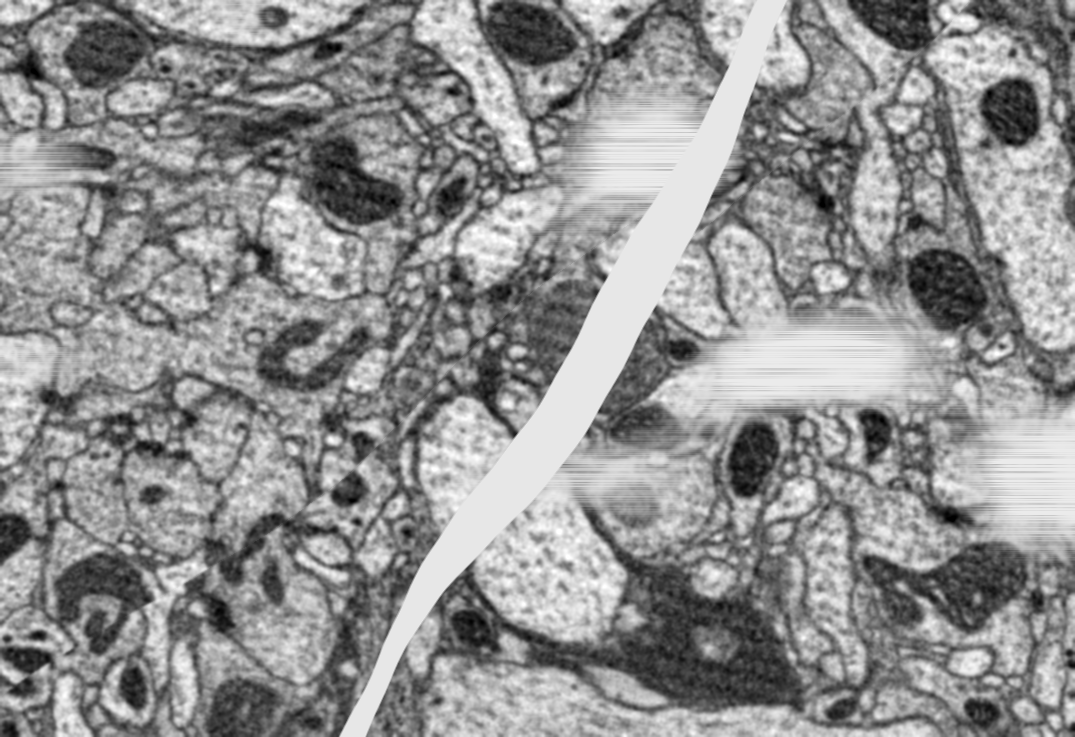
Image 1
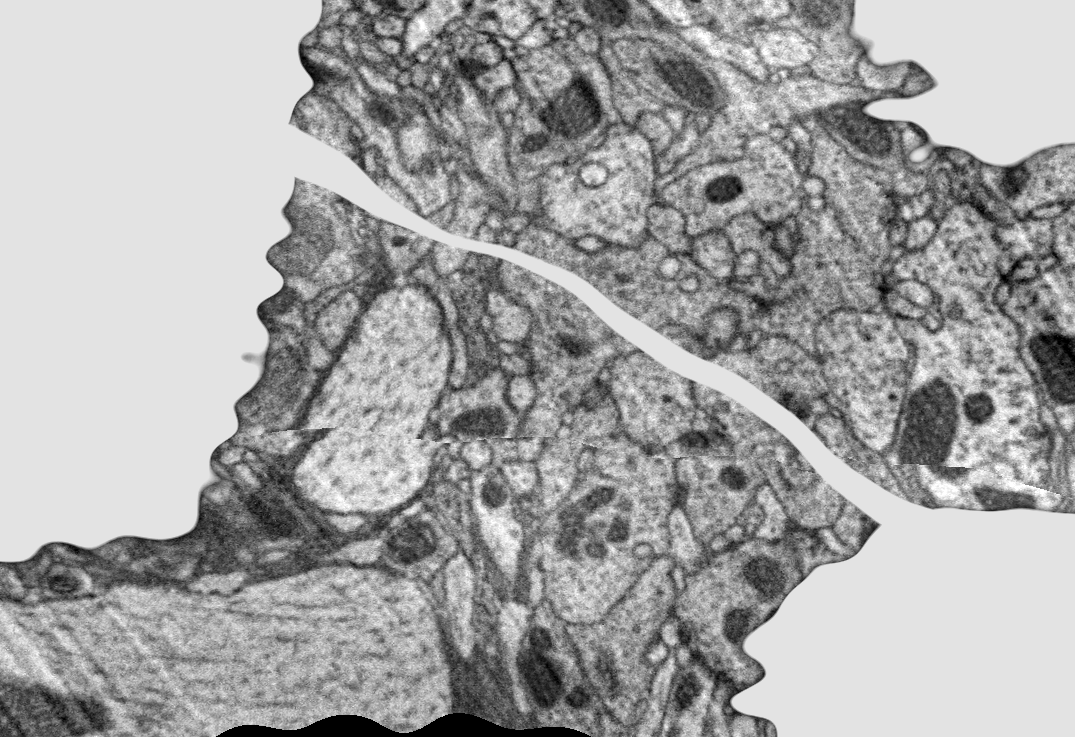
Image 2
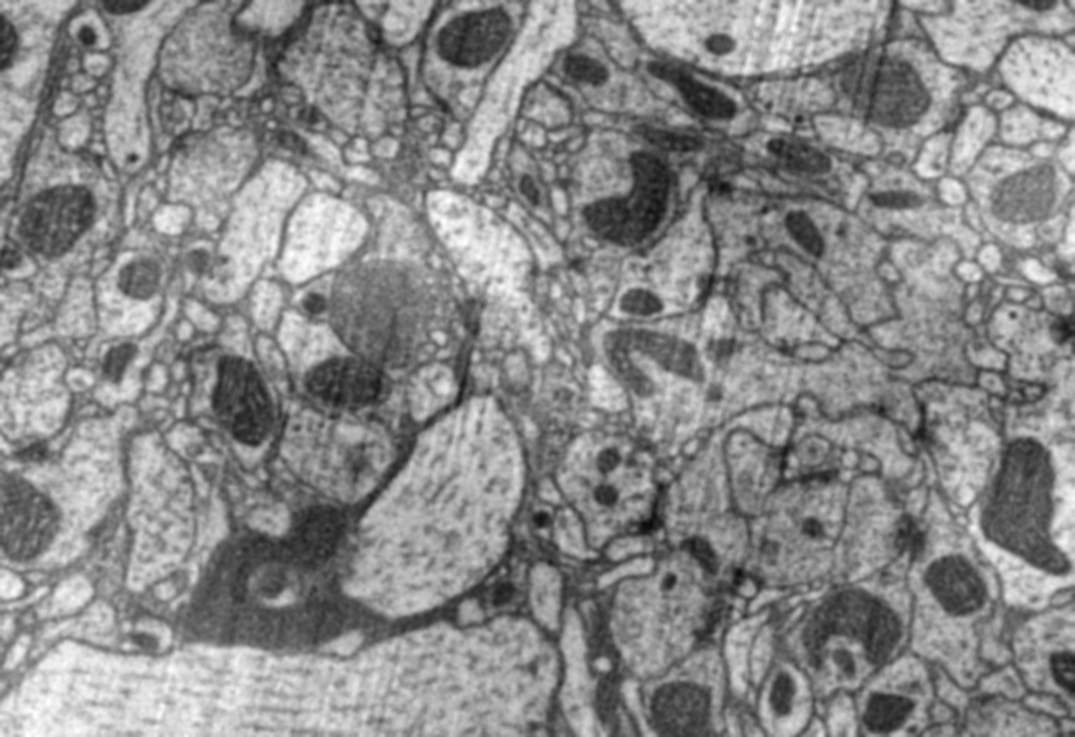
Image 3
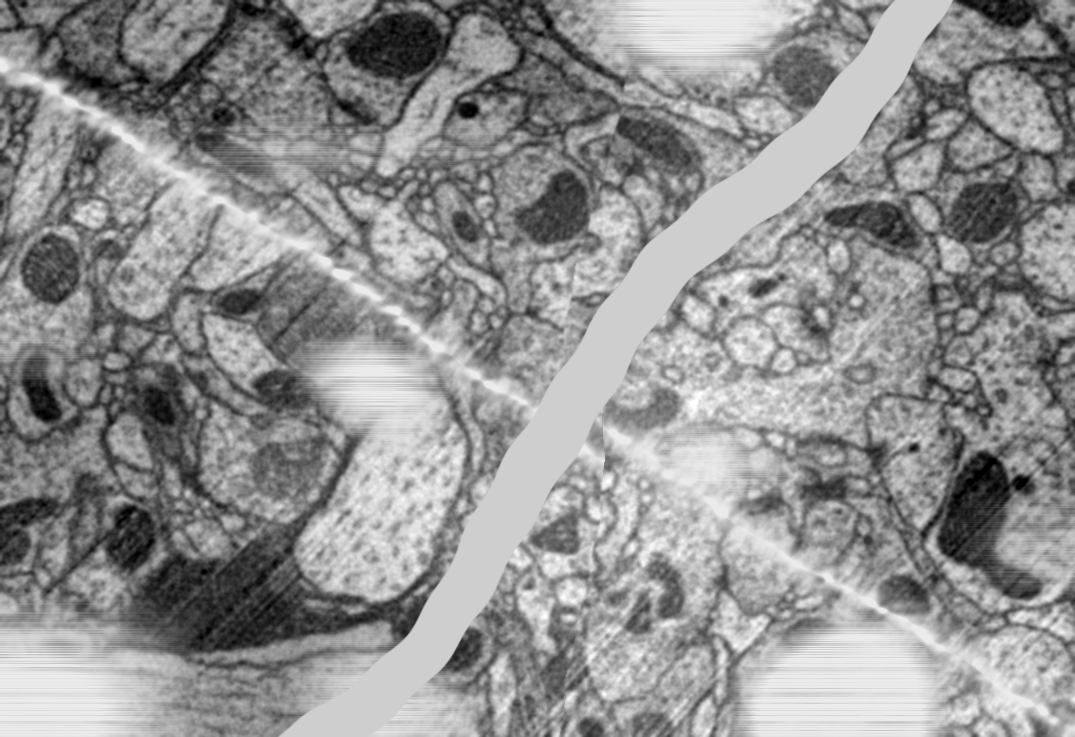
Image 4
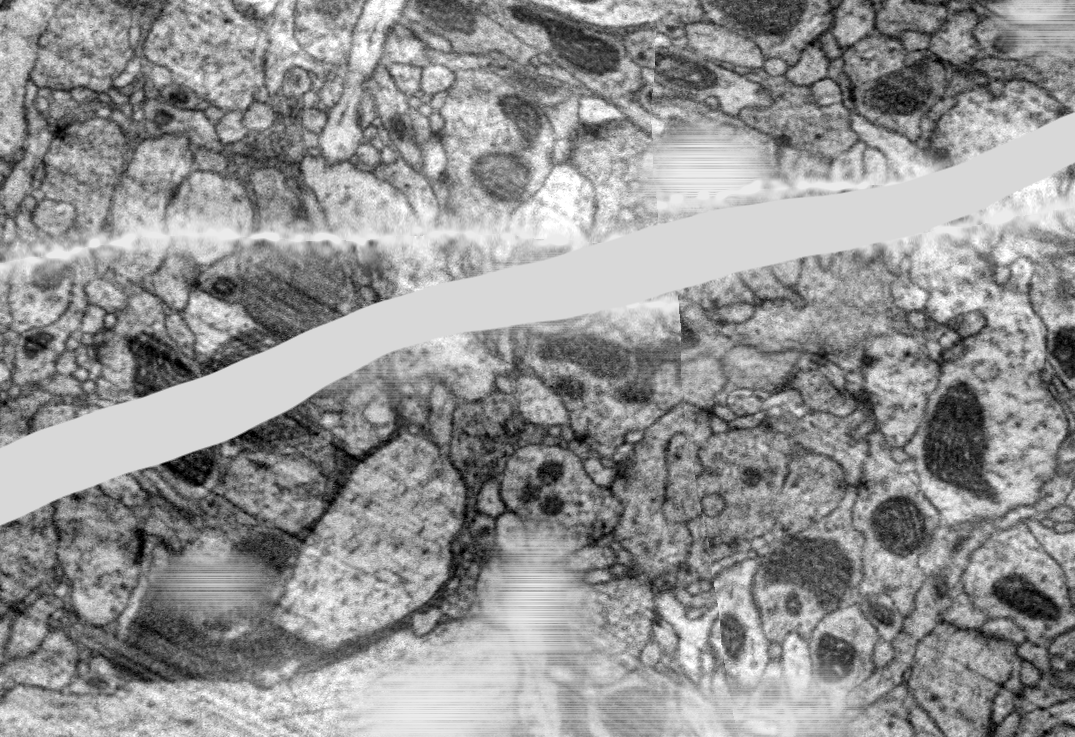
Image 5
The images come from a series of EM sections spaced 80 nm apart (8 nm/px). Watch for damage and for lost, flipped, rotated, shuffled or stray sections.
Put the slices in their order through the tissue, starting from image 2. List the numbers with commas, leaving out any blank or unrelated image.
2, 4, 1, 3, 5

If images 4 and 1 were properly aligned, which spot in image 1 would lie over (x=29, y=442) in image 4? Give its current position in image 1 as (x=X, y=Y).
(x=885, y=500)

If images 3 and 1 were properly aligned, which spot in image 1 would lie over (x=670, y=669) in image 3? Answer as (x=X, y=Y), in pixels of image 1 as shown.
(x=264, y=667)

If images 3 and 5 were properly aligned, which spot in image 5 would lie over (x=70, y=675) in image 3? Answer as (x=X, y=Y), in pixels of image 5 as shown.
(x=27, y=725)

